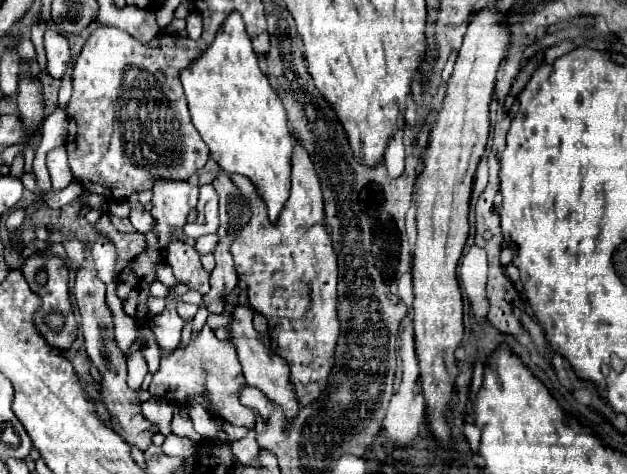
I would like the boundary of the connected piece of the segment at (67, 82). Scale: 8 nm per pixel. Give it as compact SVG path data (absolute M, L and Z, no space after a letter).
M71 60L66 70L66 74L61 80L61 87L58 94L58 103L60 104L61 108L64 108L64 110L66 110L72 94L72 80L69 78L71 77L72 64L73 62Z

